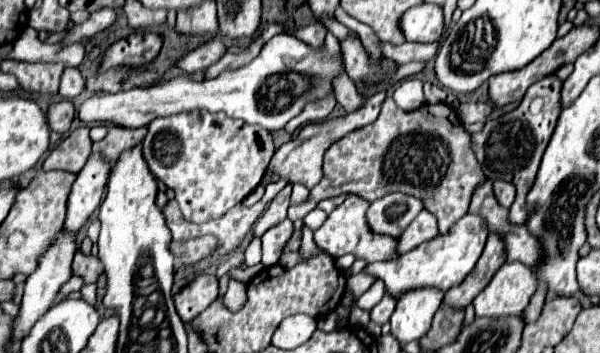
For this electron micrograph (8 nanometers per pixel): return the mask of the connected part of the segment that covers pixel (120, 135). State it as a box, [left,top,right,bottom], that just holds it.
[90,125,148,167]

